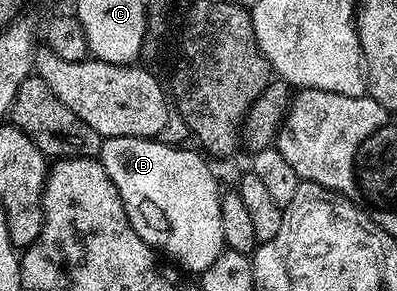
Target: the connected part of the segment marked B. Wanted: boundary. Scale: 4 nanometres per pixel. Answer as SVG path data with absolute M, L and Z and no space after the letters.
M105 137L97 159L121 195L133 231L188 274L201 275L225 248L219 202L221 188L203 162L204 154L192 149L178 149L166 145L163 139L149 137Z

